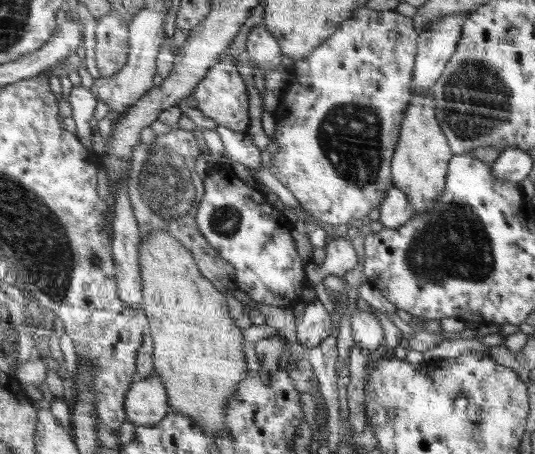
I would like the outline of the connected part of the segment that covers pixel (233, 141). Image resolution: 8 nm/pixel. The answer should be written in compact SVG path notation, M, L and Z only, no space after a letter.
M218 125L214 130L221 137L228 157L244 164L250 169L253 178L257 178L254 173L263 165L259 158L259 150L252 144L251 137L244 131L237 132L225 126Z

